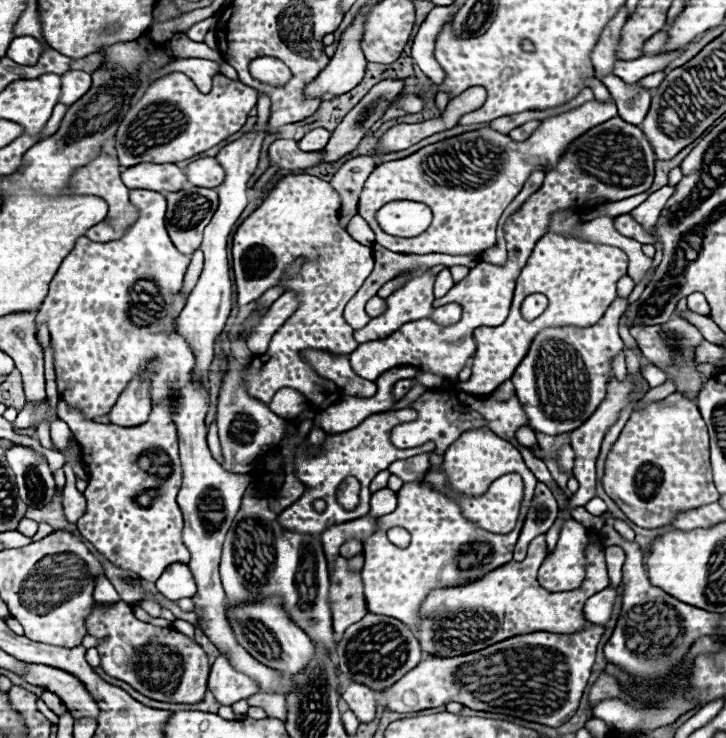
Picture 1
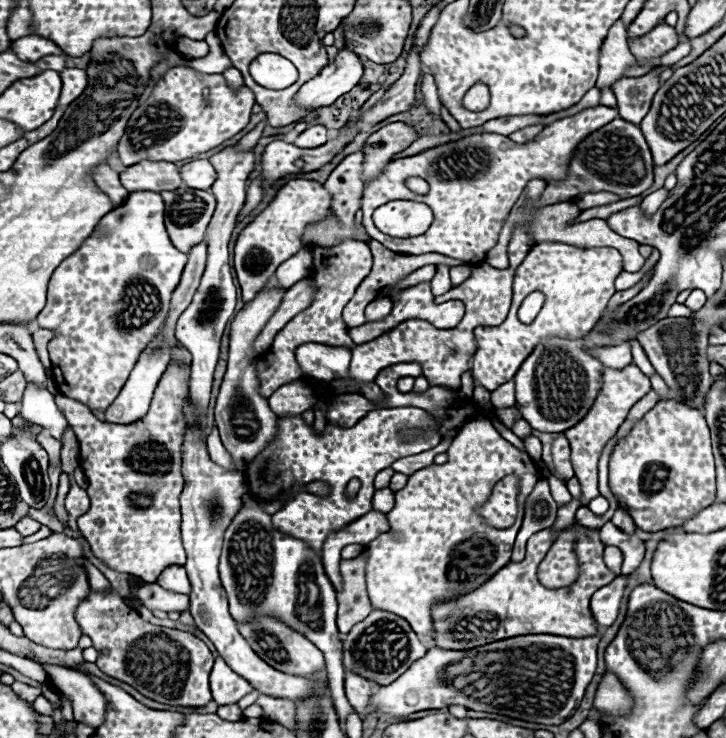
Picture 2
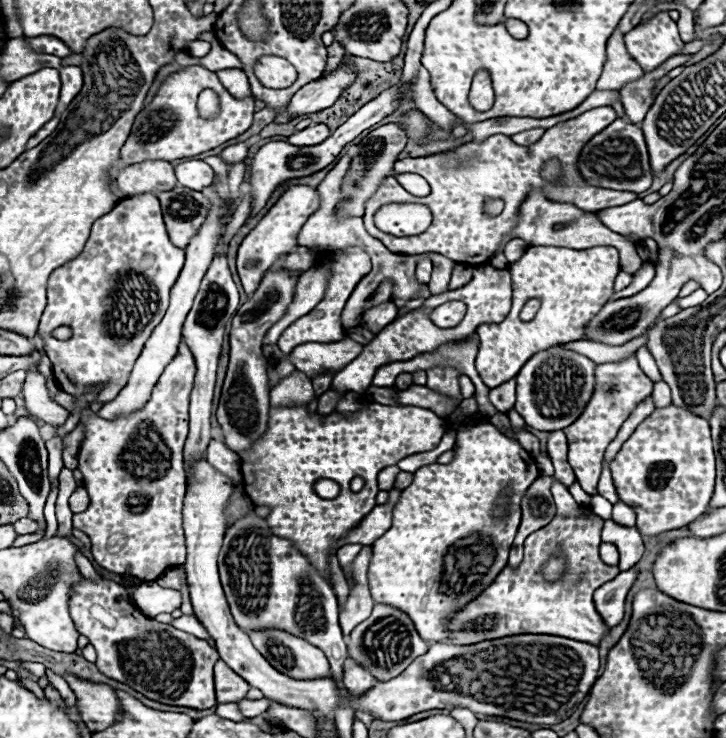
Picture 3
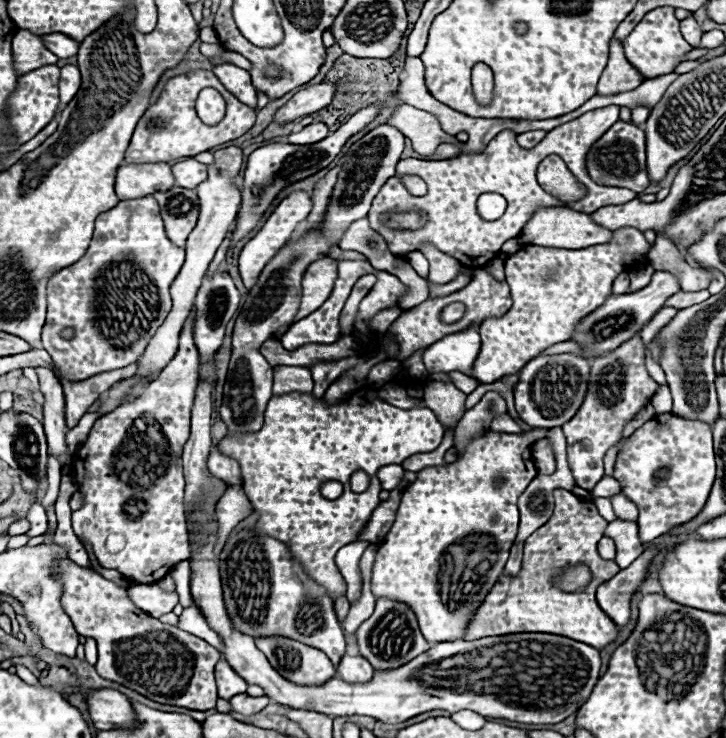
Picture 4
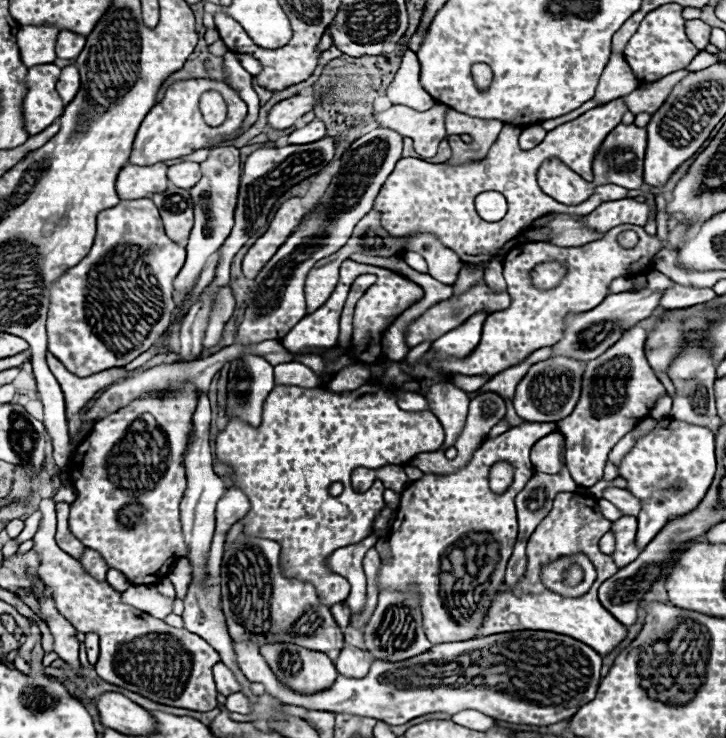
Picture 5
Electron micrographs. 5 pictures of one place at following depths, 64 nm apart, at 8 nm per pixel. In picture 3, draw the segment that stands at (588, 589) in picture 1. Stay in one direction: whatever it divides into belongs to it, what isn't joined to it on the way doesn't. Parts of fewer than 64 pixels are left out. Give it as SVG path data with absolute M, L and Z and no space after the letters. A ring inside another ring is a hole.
M554 482L552 494L556 502L556 516L548 526L526 538L526 554L522 564L518 568L506 566L476 600L472 600L452 618L452 636L444 642L472 644L516 634L552 634L598 646L610 632L610 626L602 622L602 616L596 612L592 600L594 590L620 572L618 566L604 564L598 554L604 520L596 518L592 512L584 514L586 506L580 506L560 482ZM556 548L568 548L568 574L562 578L562 582L548 582L544 580L542 566L550 560Z

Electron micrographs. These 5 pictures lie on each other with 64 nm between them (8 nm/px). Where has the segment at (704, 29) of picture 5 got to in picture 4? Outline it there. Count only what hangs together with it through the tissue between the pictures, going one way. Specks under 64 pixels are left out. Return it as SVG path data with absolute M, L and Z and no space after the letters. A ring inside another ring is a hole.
M684 18L682 20L682 34L684 38L692 44L692 46L700 46L700 40L704 36L704 30L700 28L700 24L694 18Z

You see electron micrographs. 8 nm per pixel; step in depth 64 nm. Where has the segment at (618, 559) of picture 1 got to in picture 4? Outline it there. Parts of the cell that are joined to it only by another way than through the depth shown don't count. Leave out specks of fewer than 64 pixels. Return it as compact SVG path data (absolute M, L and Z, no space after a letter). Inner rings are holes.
M604 536L604 538L598 542L598 552L600 552L602 558L606 558L606 560L614 560L614 556L616 556L614 542L612 542L608 536Z

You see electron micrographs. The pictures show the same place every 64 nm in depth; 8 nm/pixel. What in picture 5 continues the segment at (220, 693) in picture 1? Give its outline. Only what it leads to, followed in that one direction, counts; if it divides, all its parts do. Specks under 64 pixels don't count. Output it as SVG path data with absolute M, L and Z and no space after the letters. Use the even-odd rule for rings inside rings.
M218 662L218 664L214 664L214 668L212 668L212 672L214 672L214 680L216 680L216 688L218 688L218 692L222 692L224 696L228 696L228 694L234 694L234 692L238 692L240 690L240 684L236 682L236 678L234 678L234 674L222 664L222 662Z

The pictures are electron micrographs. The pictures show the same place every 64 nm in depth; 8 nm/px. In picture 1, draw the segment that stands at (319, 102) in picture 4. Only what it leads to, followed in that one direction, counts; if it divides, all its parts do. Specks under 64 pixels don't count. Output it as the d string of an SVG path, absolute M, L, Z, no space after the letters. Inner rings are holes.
M356 14L354 22L344 30L336 54L330 58L328 66L312 80L304 94L310 98L332 100L340 94L346 94L354 86L360 84L366 70L366 58L360 50L360 38L364 28L364 14Z

